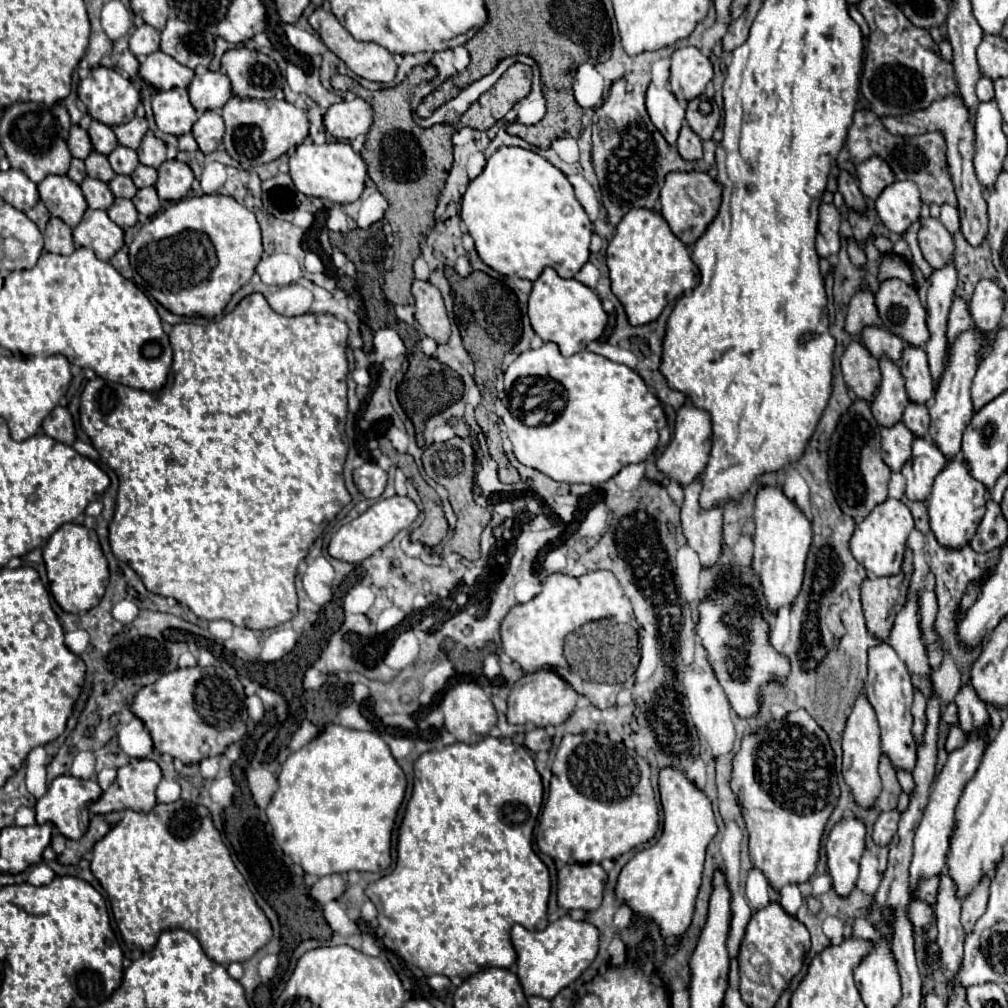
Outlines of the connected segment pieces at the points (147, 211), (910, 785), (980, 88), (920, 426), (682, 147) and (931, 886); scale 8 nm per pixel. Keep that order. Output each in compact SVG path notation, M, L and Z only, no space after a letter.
M146 187L146 189L138 189L138 193L134 195L134 205L136 205L136 209L138 209L138 213L142 213L142 215L154 215L154 213L158 213L158 209L160 209L160 199L158 199L158 195L156 195L156 189L154 187Z
M898 771L898 781L902 785L902 791L908 793L912 797L916 785L914 785L914 779L912 779L912 773L906 773L906 771Z
M982 77L976 85L976 95L980 101L990 101L994 99L994 81L988 77Z
M910 403L904 411L902 423L912 431L914 437L924 437L928 433L930 427L930 415L928 415L928 407L926 405L918 405L918 403Z
M688 123L682 125L680 137L676 141L676 147L682 153L682 157L688 159L688 161L694 161L694 159L702 157L702 139L690 129Z
M940 875L922 881L922 885L918 885L920 897L922 897L924 901L928 901L930 905L934 905L934 903L936 903L936 895L938 895L938 885L940 885Z

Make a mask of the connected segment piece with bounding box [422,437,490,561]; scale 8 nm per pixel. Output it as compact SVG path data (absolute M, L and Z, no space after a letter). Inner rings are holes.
M454 437L454 439L444 441L444 443L434 443L434 445L430 445L430 447L424 449L422 461L424 461L424 469L426 469L428 477L432 477L436 483L444 485L448 489L448 493L450 493L450 503L452 503L454 513L458 517L458 525L456 525L454 535L450 539L452 551L460 553L468 561L476 561L480 557L480 533L490 523L490 513L484 507L474 505L474 499L472 499L474 451L472 451L470 443L464 441L464 439L460 439L460 437ZM444 461L446 461L446 465L444 465Z

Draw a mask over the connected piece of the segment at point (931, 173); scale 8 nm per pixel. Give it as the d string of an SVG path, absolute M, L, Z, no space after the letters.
M862 109L854 113L854 123L848 131L848 139L846 139L846 149L850 153L850 161L854 165L878 155L882 159L888 161L888 165L892 167L896 179L904 181L904 179L912 179L922 195L924 203L938 203L938 205L952 205L956 207L956 195L954 195L954 185L950 175L942 169L946 163L946 141L944 135L940 131L934 133L924 133L918 137L902 137L902 135L892 135L886 131L886 127L882 125L880 117L876 113L872 113L870 109Z

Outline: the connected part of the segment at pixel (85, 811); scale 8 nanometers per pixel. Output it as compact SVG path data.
M60 775L56 777L46 795L38 799L36 803L36 821L42 823L54 823L58 831L68 837L68 839L80 839L88 831L88 821L90 821L90 803L94 803L102 795L102 789L96 781L92 779L76 779L72 775Z

